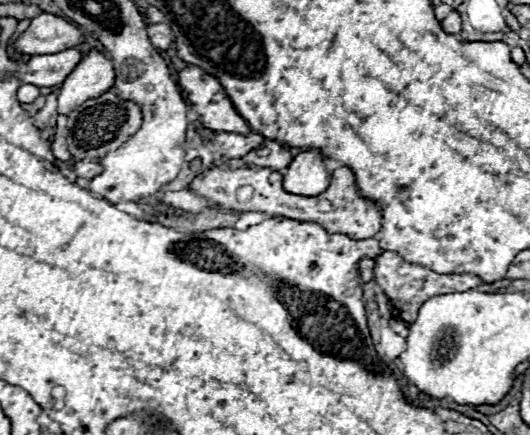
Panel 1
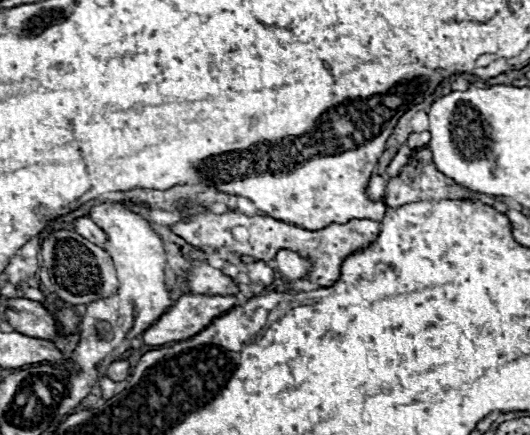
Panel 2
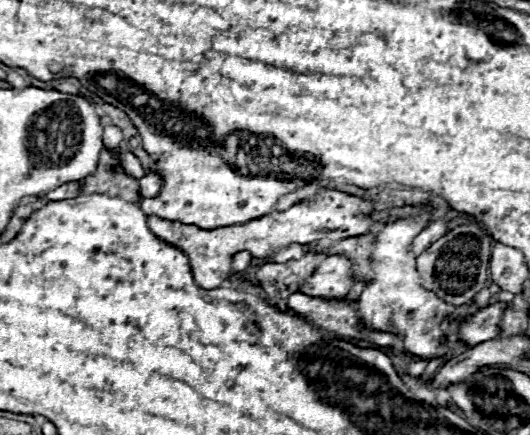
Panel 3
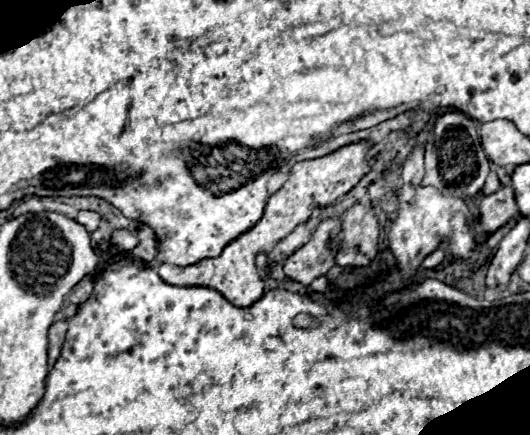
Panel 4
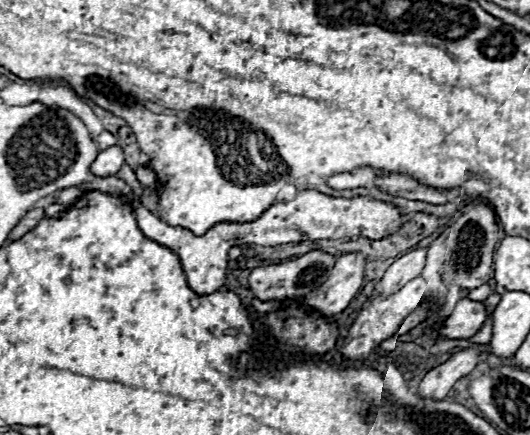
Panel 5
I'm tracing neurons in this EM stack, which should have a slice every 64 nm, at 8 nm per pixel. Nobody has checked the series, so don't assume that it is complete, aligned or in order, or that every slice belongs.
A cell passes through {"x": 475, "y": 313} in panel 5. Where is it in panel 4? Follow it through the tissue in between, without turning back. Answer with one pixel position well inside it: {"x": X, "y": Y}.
{"x": 496, "y": 210}

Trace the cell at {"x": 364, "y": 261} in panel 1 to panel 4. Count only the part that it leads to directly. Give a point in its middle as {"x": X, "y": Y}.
{"x": 146, "y": 251}

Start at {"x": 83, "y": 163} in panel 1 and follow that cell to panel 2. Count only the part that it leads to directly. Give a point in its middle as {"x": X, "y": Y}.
{"x": 83, "y": 227}

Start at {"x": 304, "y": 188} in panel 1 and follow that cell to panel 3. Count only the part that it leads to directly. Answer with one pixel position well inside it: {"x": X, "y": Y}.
{"x": 241, "y": 261}

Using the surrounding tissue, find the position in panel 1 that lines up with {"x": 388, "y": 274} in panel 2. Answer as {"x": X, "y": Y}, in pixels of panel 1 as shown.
{"x": 398, "y": 190}

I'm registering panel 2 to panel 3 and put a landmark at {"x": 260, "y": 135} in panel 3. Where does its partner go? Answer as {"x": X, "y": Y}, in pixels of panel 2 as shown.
{"x": 269, "y": 135}

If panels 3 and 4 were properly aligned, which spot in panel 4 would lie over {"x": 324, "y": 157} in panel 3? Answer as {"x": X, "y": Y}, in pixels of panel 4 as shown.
{"x": 286, "y": 136}

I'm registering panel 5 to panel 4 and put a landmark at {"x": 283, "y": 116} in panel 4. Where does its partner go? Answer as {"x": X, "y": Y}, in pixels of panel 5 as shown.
{"x": 327, "y": 146}

